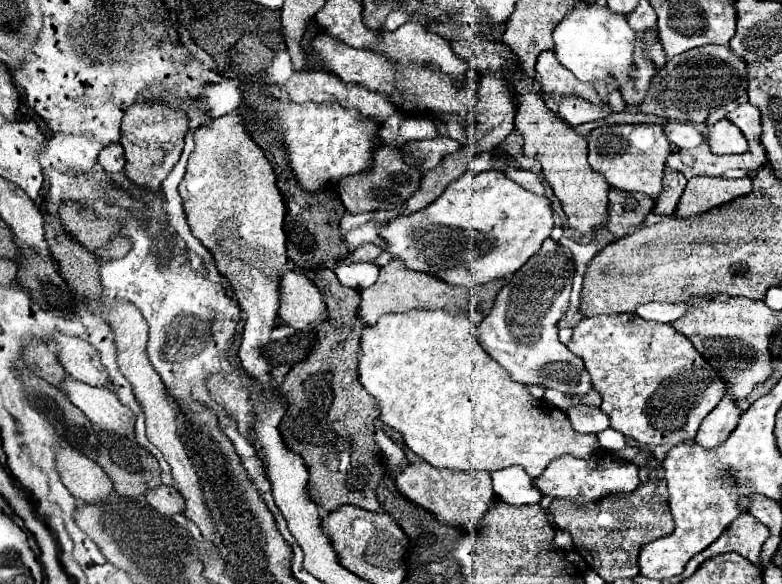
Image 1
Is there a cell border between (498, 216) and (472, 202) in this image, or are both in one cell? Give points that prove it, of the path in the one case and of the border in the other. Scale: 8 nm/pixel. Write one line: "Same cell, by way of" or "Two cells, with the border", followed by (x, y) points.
Same cell, by way of (485, 208)

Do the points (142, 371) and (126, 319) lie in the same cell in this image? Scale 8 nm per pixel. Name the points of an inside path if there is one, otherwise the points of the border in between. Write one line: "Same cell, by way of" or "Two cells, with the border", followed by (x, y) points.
Same cell, by way of (136, 344)

